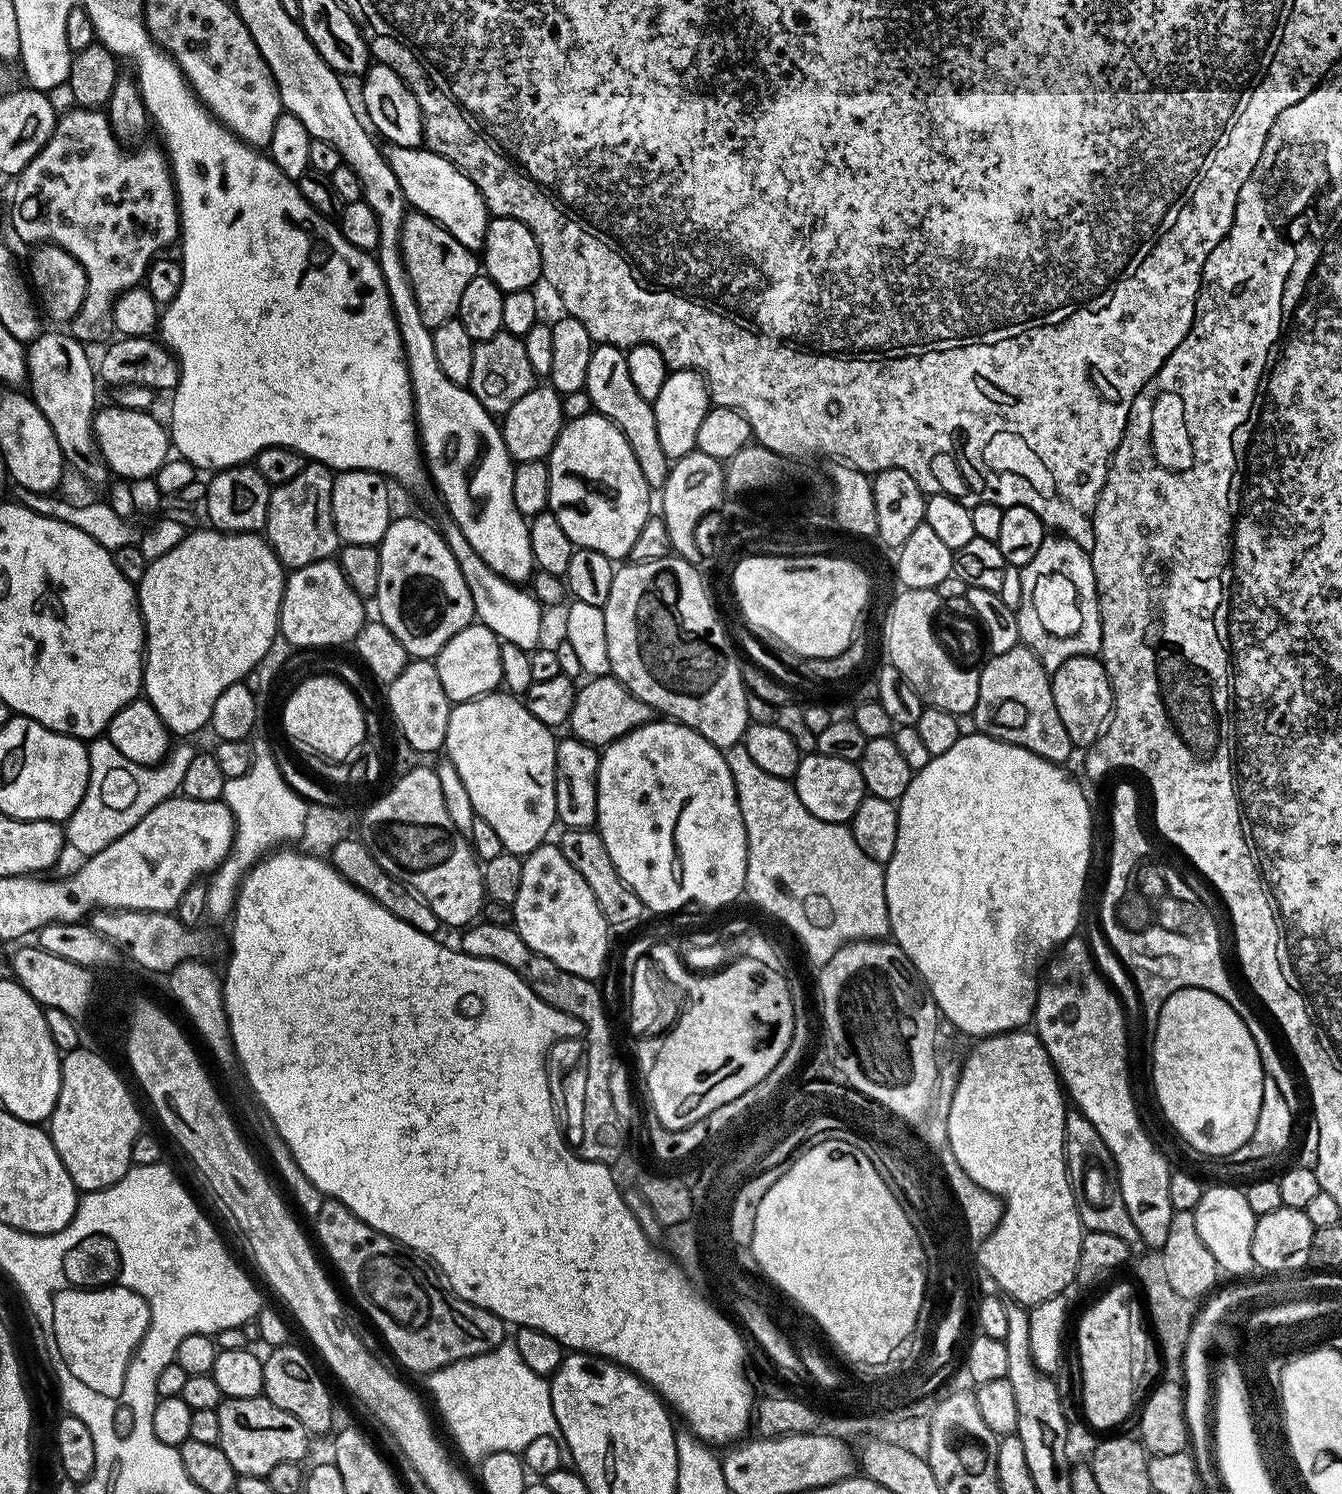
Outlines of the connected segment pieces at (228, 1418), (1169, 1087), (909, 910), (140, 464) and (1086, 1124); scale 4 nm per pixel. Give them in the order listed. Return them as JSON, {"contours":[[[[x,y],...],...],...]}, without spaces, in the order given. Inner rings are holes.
{"contours":[[[[264,1395],[254,1398],[227,1398],[220,1401],[218,1414],[220,1449],[230,1458],[230,1466],[240,1476],[263,1476],[265,1478],[281,1462],[300,1464],[308,1452],[310,1433],[294,1418],[267,1400]]],[[[1180,992],[1180,996],[1171,995],[1166,998],[1166,1006],[1162,1006],[1160,1017],[1154,1022],[1156,1037],[1152,1040],[1152,1084],[1156,1087],[1156,1100],[1164,1111],[1166,1119],[1172,1123],[1172,1128],[1193,1148],[1204,1156],[1224,1156],[1230,1158],[1234,1150],[1246,1146],[1256,1129],[1258,1114],[1262,1110],[1262,1098],[1264,1097],[1258,1089],[1258,1071],[1260,1064],[1256,1061],[1256,1048],[1252,1048],[1252,1040],[1248,1040],[1248,1032],[1244,1032],[1244,1024],[1220,1004],[1220,1000],[1212,1000],[1212,996],[1204,996],[1204,992]]],[[[977,734],[975,736],[960,736],[946,754],[938,754],[932,757],[926,767],[921,772],[915,773],[906,790],[906,794],[898,802],[898,842],[894,842],[894,854],[888,860],[884,868],[884,881],[886,882],[886,906],[888,907],[888,917],[890,918],[890,936],[896,945],[908,955],[908,960],[921,981],[926,985],[941,1017],[944,1016],[960,1032],[965,1032],[971,1038],[983,1038],[985,1036],[997,1036],[999,1032],[1014,1032],[1025,1027],[1024,1024],[1033,1019],[1036,1011],[1036,993],[1038,991],[1038,981],[1042,976],[1042,969],[1046,961],[1055,953],[1064,941],[1071,936],[1077,935],[1080,924],[1080,907],[1084,904],[1084,883],[1088,880],[1088,863],[1092,860],[1092,808],[1088,805],[1088,800],[1084,797],[1084,792],[1080,789],[1080,784],[1068,773],[1067,767],[1051,764],[1046,758],[1026,750],[1022,746],[1014,746],[1010,742],[996,740],[992,736]]],[[[101,407],[92,420],[92,432],[96,435],[96,444],[108,466],[109,473],[118,475],[128,482],[155,477],[158,469],[170,456],[170,432],[152,417],[151,411],[139,412],[133,408]]],[[[1075,1110],[1069,1111],[1065,1122],[1065,1162],[1068,1169],[1068,1178],[1072,1181],[1072,1193],[1076,1199],[1076,1209],[1080,1215],[1081,1225],[1090,1232],[1114,1234],[1118,1238],[1122,1238],[1122,1242],[1126,1242],[1126,1246],[1133,1253],[1143,1253],[1146,1245],[1142,1234],[1138,1234],[1138,1226],[1134,1226],[1134,1218],[1130,1218],[1124,1201],[1120,1199],[1119,1195],[1109,1195],[1101,1205],[1095,1205],[1086,1198],[1083,1183],[1086,1172],[1090,1167],[1088,1159],[1092,1159],[1090,1161],[1102,1166],[1108,1174],[1116,1171],[1116,1164],[1112,1161],[1110,1150],[1102,1142],[1098,1130],[1094,1130],[1090,1118],[1086,1118],[1081,1112]]]]}

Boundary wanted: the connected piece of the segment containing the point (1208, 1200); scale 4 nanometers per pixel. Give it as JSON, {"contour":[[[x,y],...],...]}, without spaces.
{"contour":[[[1220,1184],[1217,1188],[1205,1187],[1202,1194],[1202,1202],[1196,1207],[1196,1221],[1198,1222],[1198,1234],[1210,1254],[1218,1262],[1221,1273],[1234,1278],[1244,1278],[1248,1271],[1256,1268],[1254,1254],[1252,1253],[1252,1239],[1254,1238],[1254,1226],[1257,1216],[1254,1210],[1250,1210],[1250,1202],[1246,1202],[1243,1191],[1238,1187],[1231,1188],[1228,1184]]]}

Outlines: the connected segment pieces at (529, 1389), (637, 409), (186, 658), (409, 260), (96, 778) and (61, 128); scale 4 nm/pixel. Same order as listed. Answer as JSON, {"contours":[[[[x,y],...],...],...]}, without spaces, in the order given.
{"contours":[[[[515,1343],[499,1344],[486,1354],[429,1372],[426,1380],[457,1450],[468,1460],[479,1462],[499,1452],[520,1454],[534,1438],[557,1435],[554,1406],[550,1402],[552,1385],[522,1362]]],[[[599,344],[593,347],[589,369],[586,370],[585,389],[590,394],[593,409],[622,430],[626,442],[630,442],[630,450],[634,450],[634,458],[638,458],[638,467],[642,470],[642,478],[646,478],[649,489],[663,489],[670,461],[666,450],[662,450],[662,442],[658,442],[658,422],[652,404],[642,394],[638,394],[634,382],[630,379],[630,366],[626,363],[625,351],[615,344]]],[[[211,526],[203,527],[185,531],[182,542],[178,542],[178,546],[174,546],[174,550],[162,554],[162,558],[147,561],[145,573],[142,574],[138,583],[140,616],[144,619],[144,647],[146,649],[142,692],[148,703],[154,706],[154,710],[158,710],[158,718],[162,718],[162,722],[168,727],[169,733],[176,735],[177,732],[180,738],[188,738],[191,732],[196,732],[199,728],[207,729],[212,719],[214,702],[218,702],[218,694],[222,694],[222,690],[226,690],[226,686],[239,684],[255,673],[259,662],[270,650],[271,642],[280,630],[280,603],[282,602],[286,579],[284,565],[276,557],[274,550],[268,545],[268,541],[263,535],[255,532],[221,532]]],[[[415,210],[409,211],[402,222],[400,249],[414,298],[418,298],[418,310],[422,310],[422,322],[433,329],[453,319],[466,285],[478,275],[477,253],[462,246],[438,221]]],[[[97,738],[88,744],[90,758],[90,778],[86,786],[86,794],[82,802],[78,802],[78,810],[69,816],[66,821],[66,844],[69,849],[81,852],[81,857],[87,858],[106,850],[110,842],[122,838],[154,806],[180,792],[180,783],[190,762],[197,754],[195,747],[191,748],[188,742],[180,742],[173,747],[167,757],[158,764],[147,765],[130,762],[106,738]]],[[[72,106],[72,109],[65,116],[63,113],[57,119],[56,128],[52,131],[52,137],[46,142],[46,146],[42,146],[40,153],[30,161],[26,166],[26,170],[22,170],[14,180],[16,189],[12,192],[12,228],[16,231],[17,238],[25,240],[28,246],[56,244],[62,250],[69,252],[84,268],[84,273],[88,279],[86,298],[84,299],[84,305],[80,307],[80,313],[70,321],[70,335],[85,346],[100,343],[100,345],[103,345],[113,335],[112,311],[114,310],[116,299],[122,292],[137,287],[143,281],[144,277],[148,275],[149,264],[157,259],[158,254],[163,253],[160,252],[163,248],[170,247],[172,243],[175,245],[182,232],[180,227],[180,206],[176,203],[176,185],[172,183],[172,169],[168,163],[168,157],[159,147],[157,147],[158,149],[144,147],[140,146],[135,150],[126,150],[130,152],[123,152],[122,149],[124,148],[121,141],[112,133],[107,115],[103,111],[95,108]]]]}

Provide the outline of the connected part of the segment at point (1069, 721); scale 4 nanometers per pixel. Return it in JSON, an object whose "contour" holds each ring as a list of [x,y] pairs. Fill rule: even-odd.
{"contour":[[[1075,656],[1051,673],[1054,690],[1054,706],[1058,706],[1058,715],[1070,742],[1080,750],[1091,748],[1092,743],[1103,734],[1112,719],[1112,687],[1110,678],[1104,669],[1104,661],[1091,656]]]}

